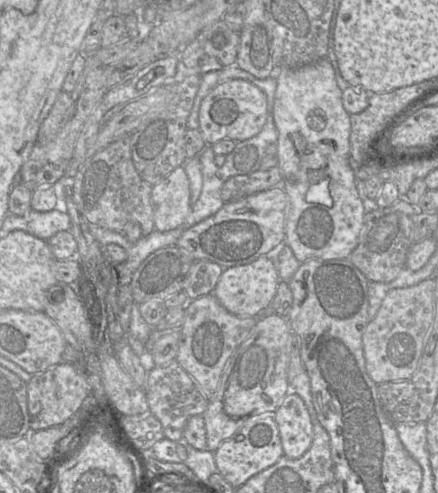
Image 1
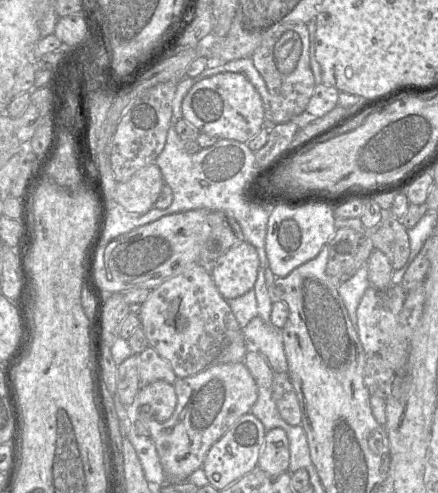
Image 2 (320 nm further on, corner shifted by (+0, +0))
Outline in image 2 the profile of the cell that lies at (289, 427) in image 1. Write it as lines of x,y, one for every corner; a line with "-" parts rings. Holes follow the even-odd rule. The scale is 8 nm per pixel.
274,428
267,431
257,467
271,476
278,476
288,471
289,464
289,440
285,430

